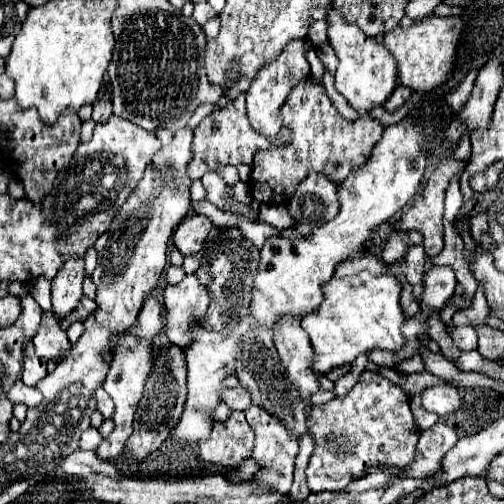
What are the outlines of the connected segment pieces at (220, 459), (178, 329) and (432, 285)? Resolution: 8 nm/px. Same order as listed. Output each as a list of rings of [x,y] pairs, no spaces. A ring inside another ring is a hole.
[[[233,411],[225,422],[214,422],[210,436],[199,442],[201,457],[223,467],[233,467],[249,459],[251,447],[253,431],[240,411]]]
[[[187,275],[179,285],[167,285],[163,289],[163,309],[163,333],[167,341],[185,353],[191,345],[191,323],[207,311],[207,291],[199,287],[195,275]]]
[[[435,267],[423,275],[423,293],[421,303],[425,307],[441,309],[455,291],[455,273],[451,267]]]

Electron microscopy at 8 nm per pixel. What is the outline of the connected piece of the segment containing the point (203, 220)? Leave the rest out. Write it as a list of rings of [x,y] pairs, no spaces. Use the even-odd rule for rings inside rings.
[[[191,215],[175,229],[173,245],[179,249],[181,255],[195,255],[203,249],[207,231],[211,231],[211,219],[205,215]]]

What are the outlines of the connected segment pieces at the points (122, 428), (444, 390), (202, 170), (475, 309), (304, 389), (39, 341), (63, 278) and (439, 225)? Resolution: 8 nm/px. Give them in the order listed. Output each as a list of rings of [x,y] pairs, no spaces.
[[[125,335],[117,343],[117,347],[113,351],[113,361],[111,361],[109,375],[103,383],[103,389],[109,393],[109,397],[115,403],[115,415],[113,415],[115,431],[101,441],[101,447],[97,449],[97,457],[109,459],[109,457],[117,457],[123,451],[123,445],[127,443],[127,439],[133,433],[135,411],[137,411],[139,399],[143,397],[143,387],[145,387],[145,381],[149,377],[151,363],[153,363],[153,343],[149,339],[141,339],[141,337],[135,337],[135,335]]]
[[[433,385],[421,393],[423,407],[439,417],[453,415],[463,407],[463,399],[453,385]]]
[[[239,95],[235,101],[231,101],[227,107],[213,111],[207,119],[203,119],[195,133],[193,133],[193,159],[187,165],[187,173],[193,181],[201,179],[207,171],[215,171],[221,165],[251,165],[251,159],[257,151],[267,151],[277,141],[267,139],[251,129],[247,123],[247,111],[245,111],[245,95]]]
[[[478,283],[476,293],[474,295],[471,309],[457,311],[452,319],[454,326],[478,326],[485,322],[486,317],[489,315],[489,308],[484,295],[484,289]]]
[[[283,315],[275,323],[273,341],[287,371],[287,377],[299,389],[305,407],[311,411],[313,405],[307,401],[307,395],[319,391],[319,383],[317,383],[317,373],[311,369],[313,361],[311,343],[307,339],[307,333],[299,325],[299,317]]]
[[[43,311],[41,327],[33,337],[33,345],[35,353],[41,359],[53,359],[53,361],[57,361],[61,353],[71,349],[67,333],[61,329],[59,323],[55,323],[55,319],[51,319],[51,311]]]
[[[67,259],[63,269],[55,275],[53,287],[51,287],[51,311],[61,321],[65,315],[69,315],[79,299],[83,297],[81,285],[83,285],[83,259]]]
[[[447,157],[445,161],[441,161],[439,167],[431,173],[421,197],[395,223],[395,229],[401,229],[401,231],[421,231],[423,237],[425,237],[425,253],[429,257],[439,255],[441,249],[443,249],[443,199],[445,199],[445,189],[449,185],[451,177],[459,175],[461,169],[465,169],[465,165],[461,161],[455,161],[453,157]]]

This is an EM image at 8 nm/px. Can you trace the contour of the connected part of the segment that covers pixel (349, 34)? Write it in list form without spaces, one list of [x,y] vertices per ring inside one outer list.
[[[333,7],[327,13],[327,25],[329,25],[327,29],[329,45],[333,47],[339,59],[335,71],[337,93],[341,93],[349,101],[349,105],[359,113],[371,111],[373,107],[381,107],[397,87],[397,61],[393,59],[393,55],[387,51],[383,43],[375,41],[375,37],[365,35],[357,25],[347,23],[341,11]]]

